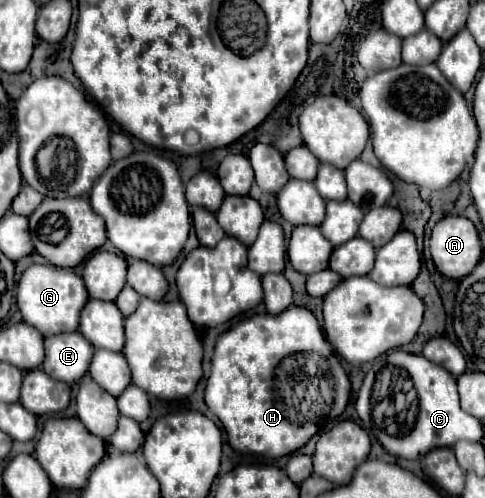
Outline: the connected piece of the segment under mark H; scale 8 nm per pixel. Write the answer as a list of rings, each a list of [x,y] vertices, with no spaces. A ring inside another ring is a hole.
[[[289,306],[281,314],[253,315],[217,338],[205,404],[221,420],[233,450],[281,458],[305,446],[327,422],[341,416],[349,402],[349,392],[351,382],[325,340],[317,318],[307,308]]]

